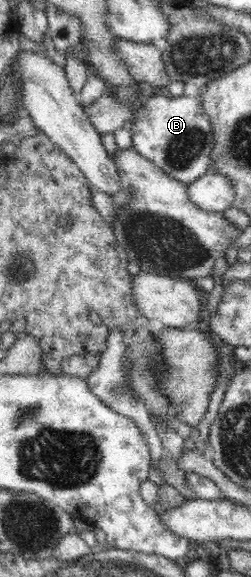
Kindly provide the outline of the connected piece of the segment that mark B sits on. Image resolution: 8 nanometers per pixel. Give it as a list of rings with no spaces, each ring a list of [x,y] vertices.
[[[152,91],[136,112],[134,124],[130,126],[134,150],[144,158],[156,163],[166,175],[183,183],[191,183],[207,173],[212,159],[214,135],[210,119],[204,113],[200,94],[194,98],[181,95],[177,98],[166,97]]]

